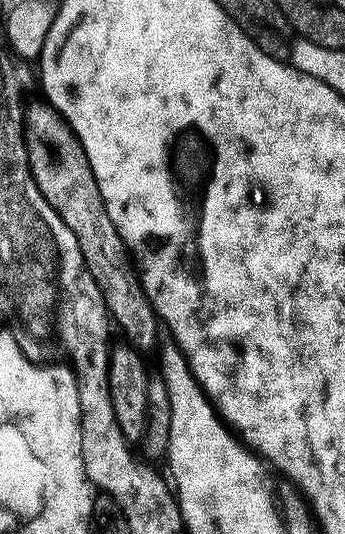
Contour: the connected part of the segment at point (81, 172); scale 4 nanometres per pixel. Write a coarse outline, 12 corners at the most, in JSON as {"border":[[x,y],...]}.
{"border":[[25,107],[39,193],[75,233],[110,320],[142,353],[159,320],[79,137]]}

